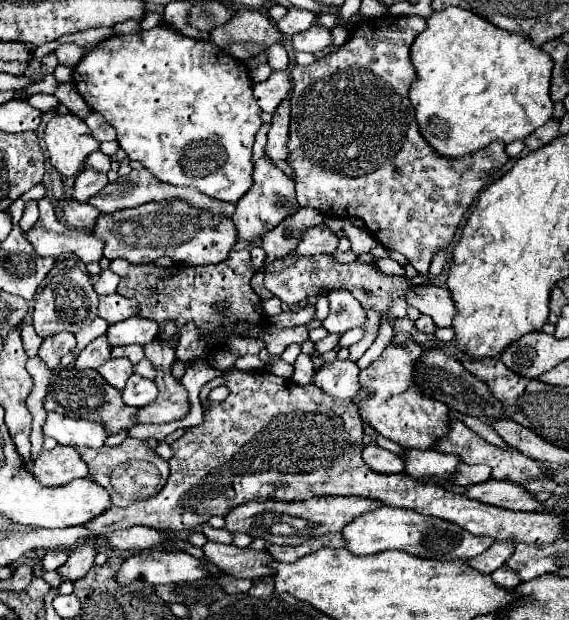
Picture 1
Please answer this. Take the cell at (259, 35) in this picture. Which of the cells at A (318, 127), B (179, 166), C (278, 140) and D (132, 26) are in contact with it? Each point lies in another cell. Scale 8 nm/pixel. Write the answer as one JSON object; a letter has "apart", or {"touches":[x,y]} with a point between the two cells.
{"A":"apart","B":{"touches":[217,46]},"C":"apart","D":"apart"}

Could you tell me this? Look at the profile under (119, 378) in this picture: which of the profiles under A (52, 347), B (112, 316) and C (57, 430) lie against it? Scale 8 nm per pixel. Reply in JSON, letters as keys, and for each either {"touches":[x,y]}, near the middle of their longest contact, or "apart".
{"A":"apart","B":"apart","C":"apart"}

